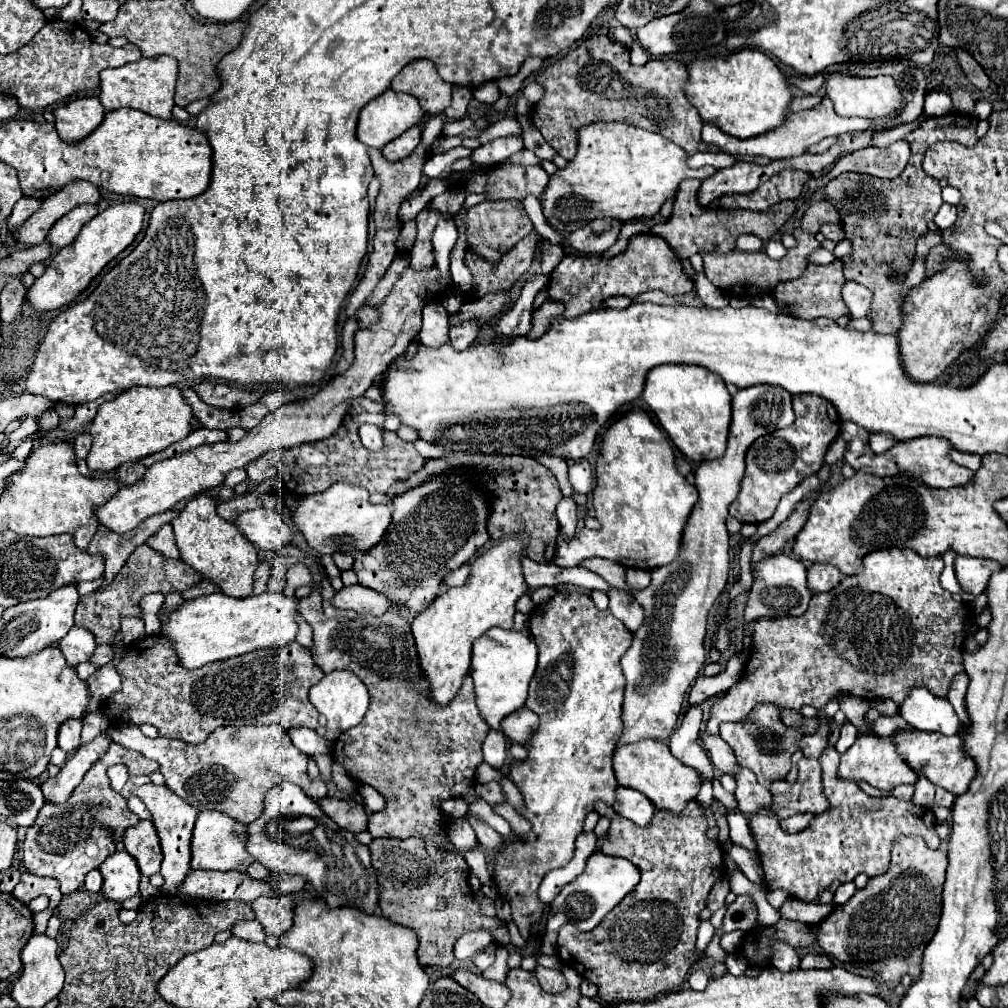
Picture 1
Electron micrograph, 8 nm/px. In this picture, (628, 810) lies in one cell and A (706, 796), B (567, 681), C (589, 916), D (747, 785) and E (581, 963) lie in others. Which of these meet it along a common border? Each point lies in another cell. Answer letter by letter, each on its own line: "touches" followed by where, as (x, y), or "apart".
A: apart
B: touches (615, 796)
C: apart
D: apart
E: touches (635, 822)

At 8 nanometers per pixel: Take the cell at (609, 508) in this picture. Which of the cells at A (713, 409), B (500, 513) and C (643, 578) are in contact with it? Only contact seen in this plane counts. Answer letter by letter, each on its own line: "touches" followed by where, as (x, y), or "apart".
A: touches (660, 427)
B: touches (555, 546)
C: touches (639, 568)

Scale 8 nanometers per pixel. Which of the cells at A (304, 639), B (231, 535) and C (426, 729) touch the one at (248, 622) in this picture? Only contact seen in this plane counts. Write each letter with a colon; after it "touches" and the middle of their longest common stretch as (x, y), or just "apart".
A: touches (298, 628)
B: touches (235, 596)
C: touches (298, 609)

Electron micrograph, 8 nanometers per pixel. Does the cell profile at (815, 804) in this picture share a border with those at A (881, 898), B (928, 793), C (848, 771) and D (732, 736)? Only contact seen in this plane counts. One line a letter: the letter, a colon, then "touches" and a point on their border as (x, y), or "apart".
A: apart
B: apart
C: apart
D: touches (776, 780)

